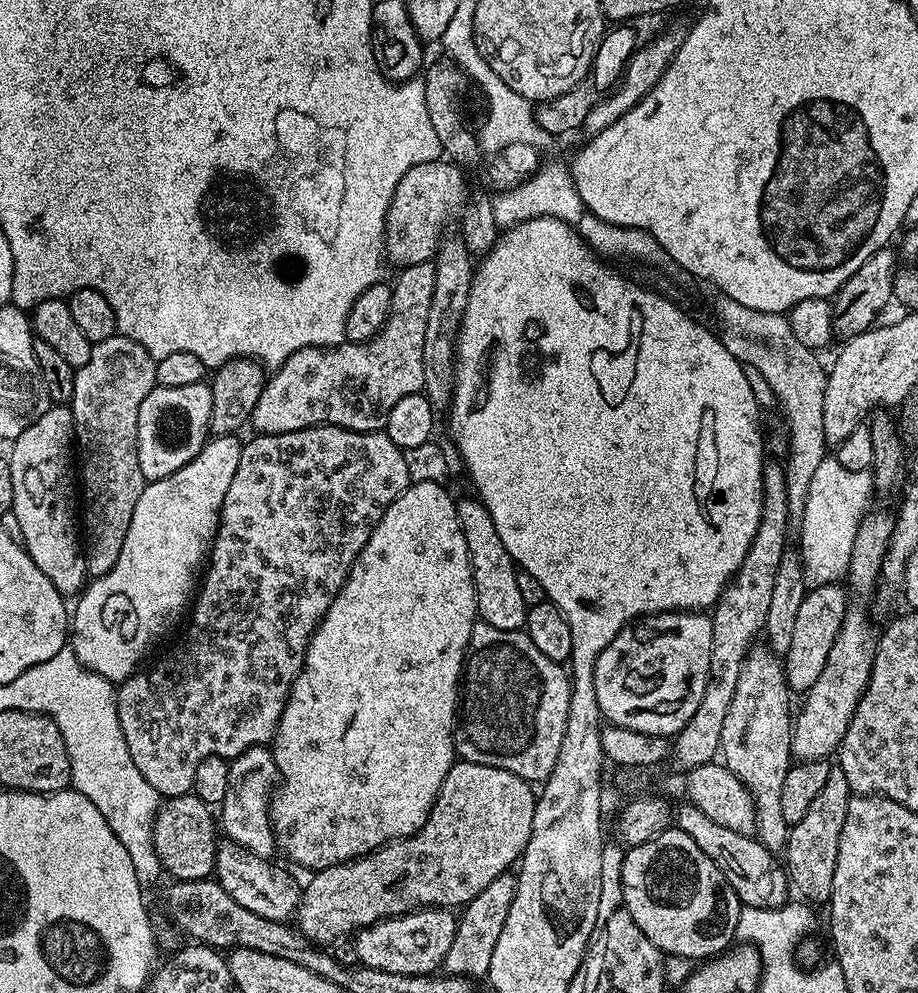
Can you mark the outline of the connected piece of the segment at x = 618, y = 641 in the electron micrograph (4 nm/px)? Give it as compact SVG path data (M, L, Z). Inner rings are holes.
M657 612L655 616L643 617L623 628L606 650L598 654L596 665L594 666L594 690L598 694L598 706L600 707L601 717L609 725L626 730L634 730L638 734L654 734L655 736L675 737L694 718L694 710L698 710L698 702L702 702L702 694L706 694L706 686L710 678L710 646L714 642L714 630L712 629L711 615L704 612Z

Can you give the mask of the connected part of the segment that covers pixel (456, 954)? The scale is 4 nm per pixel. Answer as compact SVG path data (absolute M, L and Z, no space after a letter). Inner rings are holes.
M505 874L494 878L494 882L490 882L490 886L482 890L482 894L478 894L478 898L463 905L454 934L454 946L450 946L450 954L446 954L442 965L447 975L487 977L490 970L490 957L494 955L494 946L498 942L498 934L502 934L502 926L506 926L506 914L510 914L515 893L516 876Z

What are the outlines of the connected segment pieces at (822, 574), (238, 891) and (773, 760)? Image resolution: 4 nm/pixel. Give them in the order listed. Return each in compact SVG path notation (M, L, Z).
M826 454L821 465L814 470L813 481L810 482L809 493L807 494L807 500L804 503L803 518L798 525L798 531L800 531L800 552L798 551L798 558L803 566L803 582L806 590L816 589L818 586L822 585L839 583L847 575L850 556L853 553L854 540L857 537L858 526L860 525L861 518L867 515L867 512L871 507L869 504L871 498L874 498L873 489L874 479L869 471L847 471L841 466L834 454Z
M229 839L216 845L216 883L238 902L238 906L246 906L246 910L254 910L254 914L262 914L262 918L270 918L288 922L296 915L296 907L300 904L302 891L301 881L296 881L284 868L271 864L271 859L250 854L244 848L237 848Z
M753 646L742 666L742 674L738 674L738 690L734 690L734 698L730 702L730 710L726 714L726 722L722 725L719 759L725 768L736 775L748 787L752 801L756 807L757 840L776 854L787 845L789 824L782 818L782 782L786 779L788 769L794 763L792 755L792 722L794 708L788 705L790 689L784 677L784 665L781 657L767 646Z

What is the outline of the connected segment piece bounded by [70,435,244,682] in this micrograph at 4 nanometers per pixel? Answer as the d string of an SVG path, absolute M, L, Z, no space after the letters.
M239 435L212 436L182 470L145 483L142 498L138 498L138 506L134 506L134 518L130 518L130 530L126 530L126 542L122 542L122 554L118 554L118 562L114 562L114 570L95 577L79 593L70 616L70 647L78 662L94 674L113 682L125 680L145 663L144 655L151 650L152 644L158 643L180 619L180 623L185 619L190 598L198 591L212 551L222 502L226 502L226 490L230 490L230 481L242 458L244 444L240 439Z

